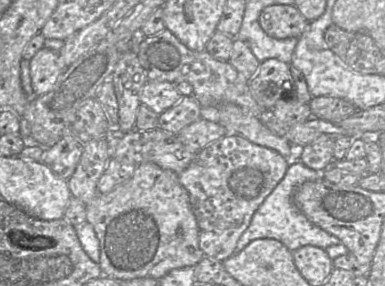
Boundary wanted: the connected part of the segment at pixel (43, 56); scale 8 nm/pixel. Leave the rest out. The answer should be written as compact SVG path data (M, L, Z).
M42 48L31 58L29 71L33 93L40 96L49 92L63 71L59 67L59 52Z

